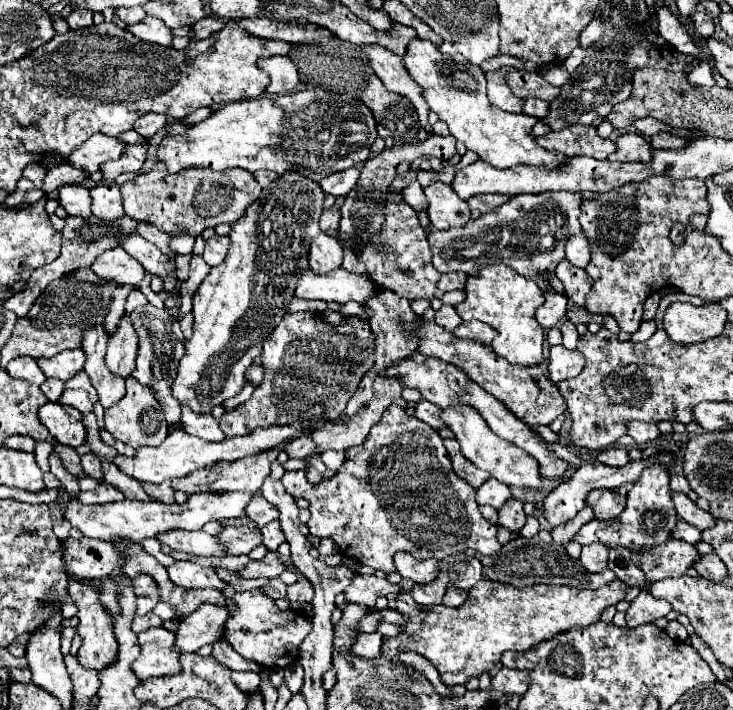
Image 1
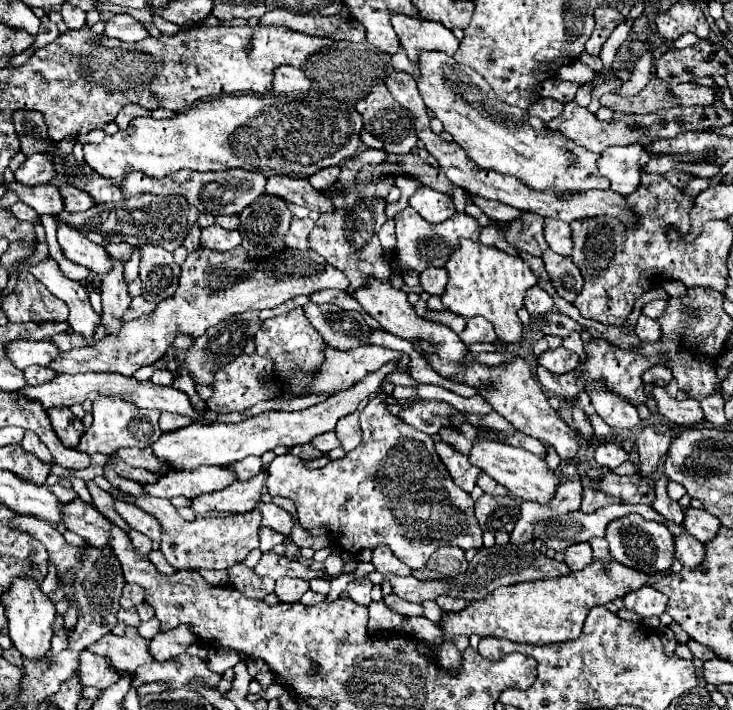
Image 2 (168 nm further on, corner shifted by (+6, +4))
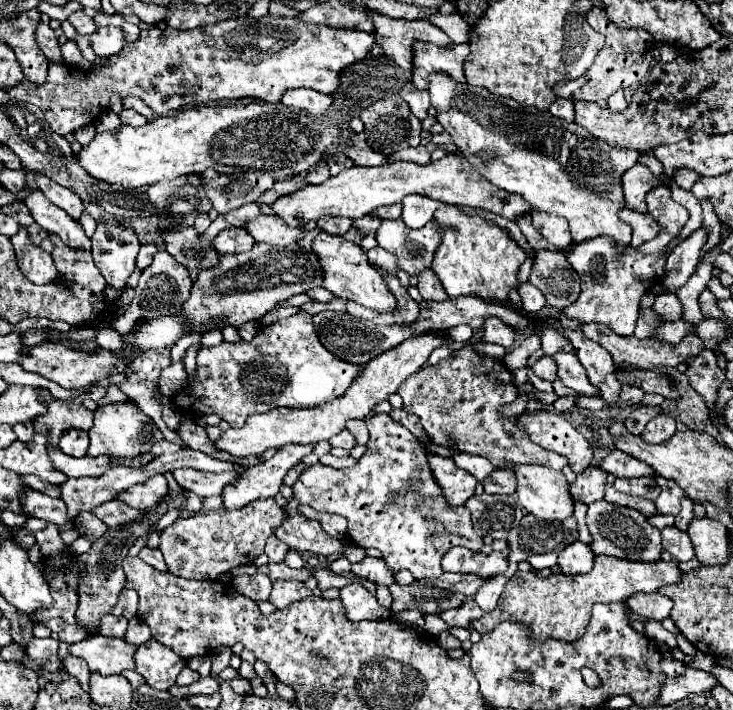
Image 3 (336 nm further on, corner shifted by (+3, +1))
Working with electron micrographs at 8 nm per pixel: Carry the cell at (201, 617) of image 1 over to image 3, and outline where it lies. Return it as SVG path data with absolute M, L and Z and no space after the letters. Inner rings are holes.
M153 638L135 650L135 672L139 672L151 688L169 690L183 666L185 660L181 656Z

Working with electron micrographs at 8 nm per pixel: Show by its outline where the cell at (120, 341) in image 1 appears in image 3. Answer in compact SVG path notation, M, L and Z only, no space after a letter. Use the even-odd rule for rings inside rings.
M101 216L91 236L93 262L113 288L125 288L127 278L135 270L139 238L133 228L123 226L113 216Z

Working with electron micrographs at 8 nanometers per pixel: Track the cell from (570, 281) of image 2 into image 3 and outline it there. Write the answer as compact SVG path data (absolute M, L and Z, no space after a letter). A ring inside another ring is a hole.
M551 250L535 252L529 282L537 286L543 292L547 304L557 310L563 310L573 304L581 290L579 276L567 262L567 256L563 252Z

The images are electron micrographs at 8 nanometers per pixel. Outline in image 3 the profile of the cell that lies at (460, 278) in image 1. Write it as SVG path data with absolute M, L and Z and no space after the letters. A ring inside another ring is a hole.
M429 268L419 272L417 290L423 296L423 300L445 300L445 298L449 298L447 292L443 292L443 284L435 276L435 272L431 272Z

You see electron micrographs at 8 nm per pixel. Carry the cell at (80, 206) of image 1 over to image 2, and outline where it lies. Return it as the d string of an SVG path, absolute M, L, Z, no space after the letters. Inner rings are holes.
M14 181L14 183L6 185L6 189L16 191L20 201L30 205L38 215L44 215L44 213L58 215L60 211L64 211L64 201L60 197L60 189L52 183L28 187L28 185L20 185L18 181Z

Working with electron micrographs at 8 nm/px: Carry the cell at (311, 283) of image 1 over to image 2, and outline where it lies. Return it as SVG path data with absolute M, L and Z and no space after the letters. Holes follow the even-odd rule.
M200 247L198 253L190 253L186 257L174 297L162 301L154 313L126 323L116 335L106 335L104 339L96 341L94 347L80 347L62 353L56 361L52 361L50 369L72 375L90 371L134 375L140 367L156 363L178 333L198 337L208 327L232 315L252 309L272 309L286 303L288 299L294 299L296 295L312 295L324 289L346 291L348 279L314 251L286 249L270 261L254 263L246 259L246 253L240 247L234 251L212 251Z

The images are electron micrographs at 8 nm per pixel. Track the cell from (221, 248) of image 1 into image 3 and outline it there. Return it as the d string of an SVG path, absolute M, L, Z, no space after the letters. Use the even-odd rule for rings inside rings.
M227 228L217 234L213 246L221 254L239 254L239 252L249 252L255 246L255 240L245 228Z

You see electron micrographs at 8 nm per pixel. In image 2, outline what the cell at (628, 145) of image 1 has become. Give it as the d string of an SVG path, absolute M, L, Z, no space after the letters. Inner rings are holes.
M642 145L608 147L598 161L600 175L610 181L610 189L620 195L630 195L636 191L642 175L642 167L648 163L650 155Z

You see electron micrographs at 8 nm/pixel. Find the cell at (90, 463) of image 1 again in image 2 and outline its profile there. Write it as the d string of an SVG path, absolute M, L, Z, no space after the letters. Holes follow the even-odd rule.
M98 397L94 401L94 423L92 427L82 435L80 445L76 447L80 453L116 453L120 447L150 447L154 441L158 441L158 437L162 435L160 427L158 427L158 417L160 411L154 409L140 409L136 405L132 405L132 401L126 401L124 397Z

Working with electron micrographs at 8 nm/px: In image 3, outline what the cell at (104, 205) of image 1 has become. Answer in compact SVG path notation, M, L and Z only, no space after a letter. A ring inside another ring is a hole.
M37 174L37 188L47 196L47 200L51 200L59 208L63 208L71 218L79 218L83 214L81 198L75 192L71 192L69 188L63 188L63 186L55 184L51 178L39 176L39 174Z

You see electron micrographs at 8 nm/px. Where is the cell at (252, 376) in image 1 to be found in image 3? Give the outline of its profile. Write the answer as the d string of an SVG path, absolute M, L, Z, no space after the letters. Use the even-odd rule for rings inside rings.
M297 312L289 318L283 318L275 324L261 326L251 342L239 340L235 344L223 342L219 346L201 348L197 354L197 370L195 380L189 382L181 392L177 392L171 398L171 404L175 404L183 414L217 414L221 420L229 422L231 428L241 428L249 414L255 412L267 412L271 408L287 406L287 408L317 408L337 396L341 396L351 382L359 376L363 366L355 366L349 362L343 362L335 358L329 350L325 350L313 330L311 314Z

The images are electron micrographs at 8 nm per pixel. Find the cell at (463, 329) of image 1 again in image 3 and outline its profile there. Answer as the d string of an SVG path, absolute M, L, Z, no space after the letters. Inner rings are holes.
M487 318L483 322L483 342L493 342L509 348L515 342L515 330L509 324L503 324L499 318Z

